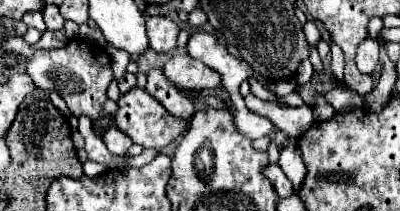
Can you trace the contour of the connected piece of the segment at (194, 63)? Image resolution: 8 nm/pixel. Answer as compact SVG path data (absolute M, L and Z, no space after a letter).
M173 55L165 69L165 77L179 89L191 89L197 93L213 91L221 85L221 75L211 67L205 67L201 61L189 55Z

